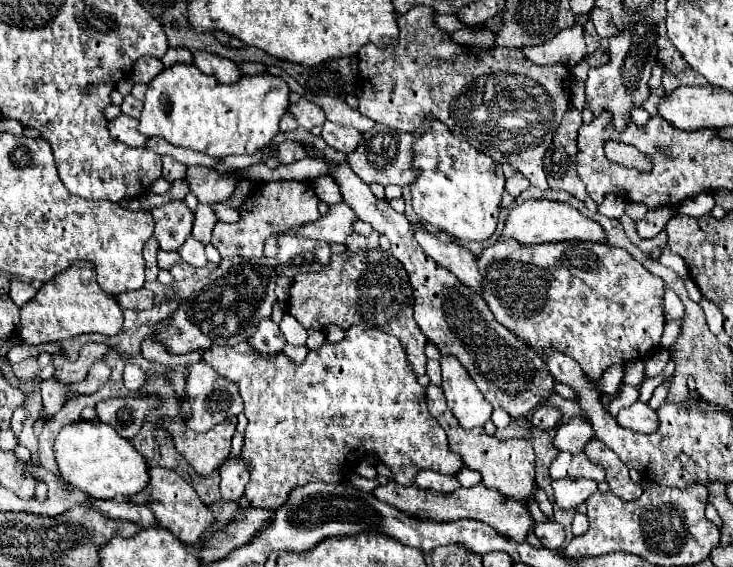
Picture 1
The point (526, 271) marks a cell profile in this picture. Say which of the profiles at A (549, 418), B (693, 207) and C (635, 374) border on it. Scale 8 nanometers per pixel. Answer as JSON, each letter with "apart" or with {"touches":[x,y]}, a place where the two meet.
{"A":"apart","B":"apart","C":{"touches":[633,361]}}

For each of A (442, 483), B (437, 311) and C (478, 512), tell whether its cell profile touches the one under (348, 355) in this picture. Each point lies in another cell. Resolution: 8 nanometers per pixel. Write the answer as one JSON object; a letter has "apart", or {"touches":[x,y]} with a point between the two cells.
{"A":{"touches":[432,470]},"B":"apart","C":{"touches":[401,484]}}

